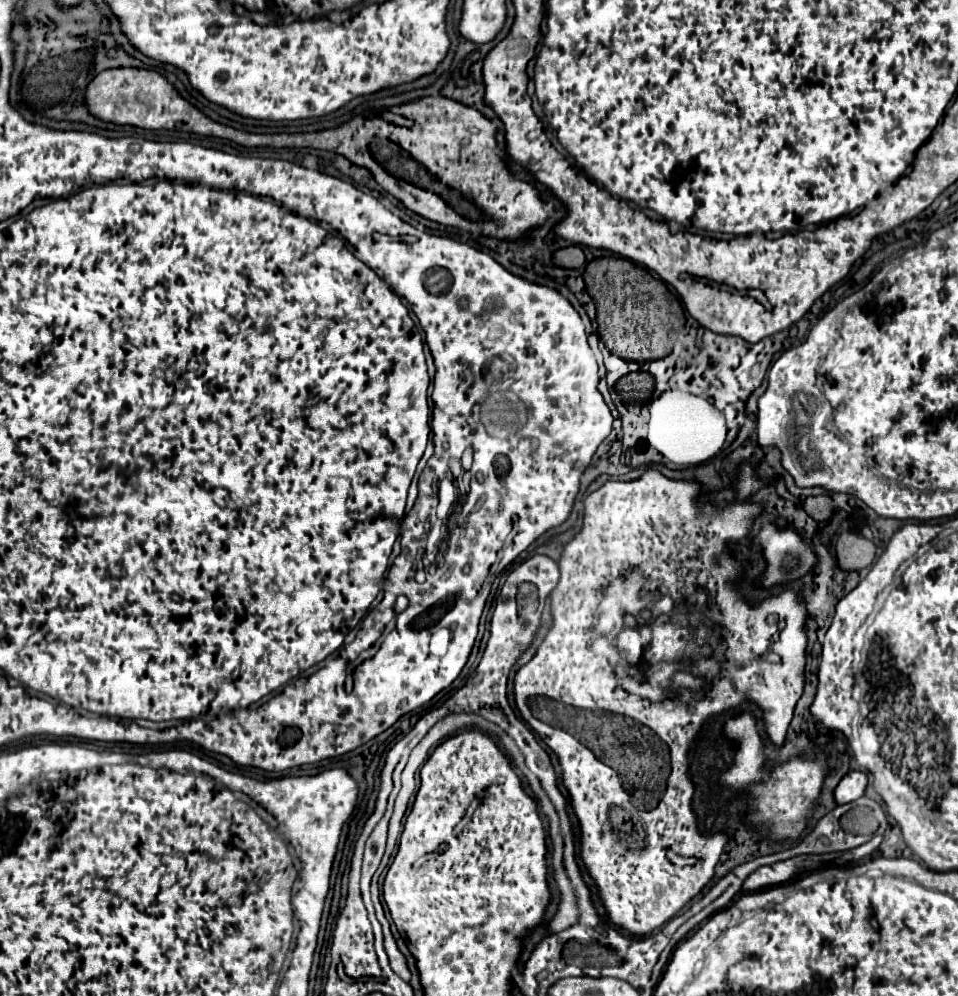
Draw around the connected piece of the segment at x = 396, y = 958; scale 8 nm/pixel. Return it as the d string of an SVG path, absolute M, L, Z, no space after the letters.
M385 914L377 916L377 920L381 922L383 926L383 934L385 934L385 950L387 950L387 956L389 956L389 962L391 962L391 968L403 978L403 980L411 980L411 972L409 972L409 966L407 966L407 958L401 954L401 950L397 948L397 942L389 930L389 922L385 918Z

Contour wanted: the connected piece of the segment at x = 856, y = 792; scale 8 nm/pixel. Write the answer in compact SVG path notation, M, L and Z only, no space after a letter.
M859 770L847 772L847 776L843 776L843 780L837 784L837 788L833 792L835 802L847 804L847 802L861 798L863 792L865 792L865 786L867 786L867 774L859 772Z

